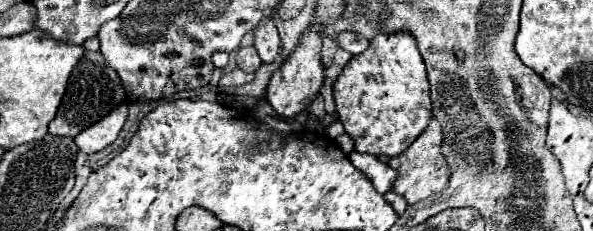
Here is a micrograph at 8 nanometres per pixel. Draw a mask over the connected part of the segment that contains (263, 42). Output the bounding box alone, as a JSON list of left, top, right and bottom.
[253,18,279,62]

